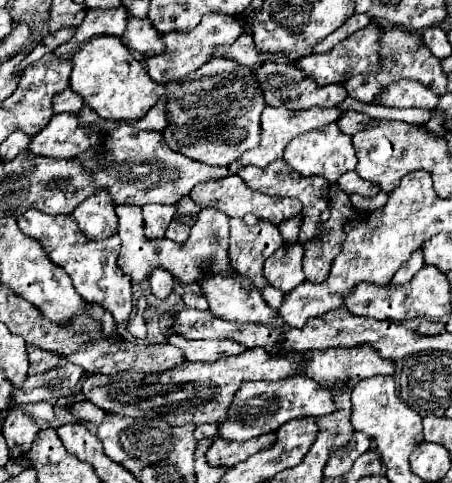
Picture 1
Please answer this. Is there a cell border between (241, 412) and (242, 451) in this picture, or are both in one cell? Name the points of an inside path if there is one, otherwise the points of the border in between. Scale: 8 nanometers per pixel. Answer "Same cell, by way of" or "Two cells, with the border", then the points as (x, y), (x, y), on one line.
Two cells, with the border (220, 437), (226, 438), (227, 440), (232, 440), (233, 442), (245, 443), (247, 440), (256, 438), (257, 436), (262, 436), (269, 432), (276, 432)

